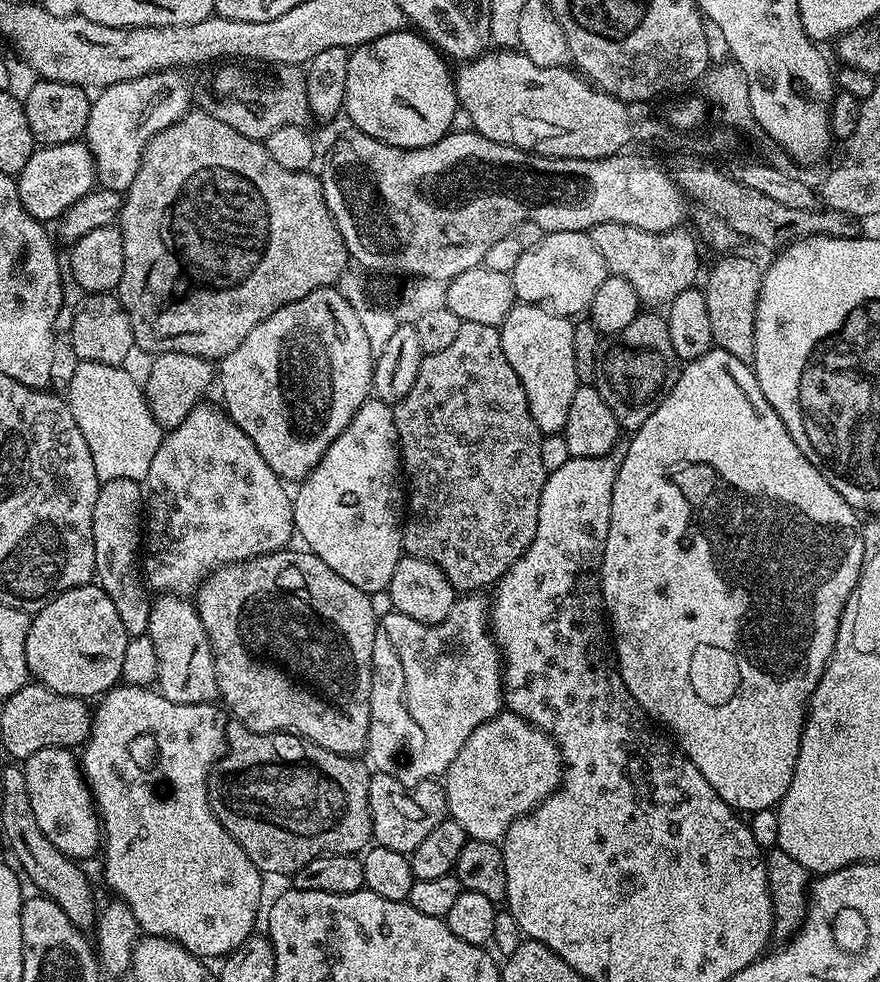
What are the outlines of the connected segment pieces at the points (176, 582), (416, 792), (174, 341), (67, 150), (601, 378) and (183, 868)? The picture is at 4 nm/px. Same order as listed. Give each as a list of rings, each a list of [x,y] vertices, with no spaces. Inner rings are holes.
[[[201,402],[186,414],[186,418],[176,428],[171,429],[161,439],[158,450],[150,462],[148,475],[144,477],[142,484],[146,489],[146,543],[142,548],[142,576],[149,589],[160,594],[175,594],[185,598],[191,597],[196,589],[212,575],[218,568],[223,568],[225,564],[237,564],[243,560],[253,560],[256,556],[265,556],[271,552],[279,552],[287,549],[288,544],[294,540],[294,525],[292,522],[292,501],[293,497],[287,492],[285,481],[266,466],[266,458],[258,454],[258,446],[249,436],[228,417],[227,411],[215,408],[209,402]]]
[[[373,771],[370,782],[370,818],[372,819],[372,838],[381,848],[398,850],[411,854],[414,846],[438,826],[448,816],[448,803],[443,787],[436,780],[424,780],[420,784],[407,785],[398,782],[385,772]]]
[[[189,110],[173,124],[153,135],[144,148],[144,157],[140,159],[140,168],[136,171],[134,182],[128,187],[128,191],[123,193],[123,197],[124,205],[120,208],[118,227],[122,234],[124,257],[118,297],[126,314],[129,315],[133,342],[139,351],[152,352],[151,354],[194,354],[203,360],[219,362],[226,354],[238,350],[238,346],[242,346],[242,338],[246,338],[246,334],[250,334],[250,330],[254,330],[258,322],[270,318],[274,310],[290,302],[298,302],[298,298],[306,298],[306,294],[319,288],[333,287],[350,264],[342,234],[326,206],[319,175],[311,171],[295,172],[278,166],[278,162],[270,158],[261,141],[246,138],[238,134],[238,130],[230,130],[226,122],[222,122],[208,110]]]
[[[72,140],[68,144],[40,146],[33,151],[30,162],[15,177],[20,205],[41,222],[59,221],[60,215],[97,183],[96,166],[87,143]]]
[[[644,310],[630,326],[626,326],[626,330],[601,343],[596,354],[594,386],[616,415],[621,429],[635,430],[644,425],[646,418],[650,418],[670,394],[681,367],[682,361],[674,354],[674,345],[670,343],[667,319],[659,311]]]
[[[121,683],[115,688],[108,689],[99,697],[92,713],[92,730],[88,739],[82,745],[82,751],[78,759],[85,780],[88,781],[88,789],[92,792],[92,798],[96,805],[97,813],[102,825],[102,857],[104,856],[104,880],[113,888],[115,895],[130,906],[137,919],[139,931],[146,936],[161,936],[167,940],[173,940],[180,944],[188,952],[201,958],[217,956],[223,958],[233,952],[242,942],[246,942],[253,935],[256,924],[256,915],[260,912],[260,899],[264,896],[265,877],[256,869],[254,862],[246,858],[246,850],[234,842],[234,838],[218,822],[218,818],[212,812],[208,801],[208,777],[212,769],[216,767],[216,761],[226,751],[228,739],[228,725],[230,716],[219,703],[211,704],[183,704],[182,702],[170,702],[158,690],[145,686],[139,688],[133,684]]]

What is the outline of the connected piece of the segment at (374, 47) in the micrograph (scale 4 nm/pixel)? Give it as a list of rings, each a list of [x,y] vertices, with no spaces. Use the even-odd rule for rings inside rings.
[[[416,30],[382,34],[374,42],[351,49],[343,105],[343,111],[352,119],[351,127],[395,148],[437,144],[453,127],[456,112],[458,116],[456,82],[453,73],[448,73],[447,63]]]

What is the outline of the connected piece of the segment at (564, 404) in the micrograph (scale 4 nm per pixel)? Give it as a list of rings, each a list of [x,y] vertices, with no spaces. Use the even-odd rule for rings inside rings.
[[[517,302],[506,314],[503,324],[499,327],[502,338],[502,350],[506,354],[506,362],[514,366],[514,374],[522,382],[522,390],[526,390],[526,402],[530,406],[530,418],[538,426],[542,434],[563,433],[566,417],[570,414],[570,402],[574,399],[576,389],[581,387],[578,370],[574,362],[574,324],[567,316],[554,314],[541,304],[521,304]]]

